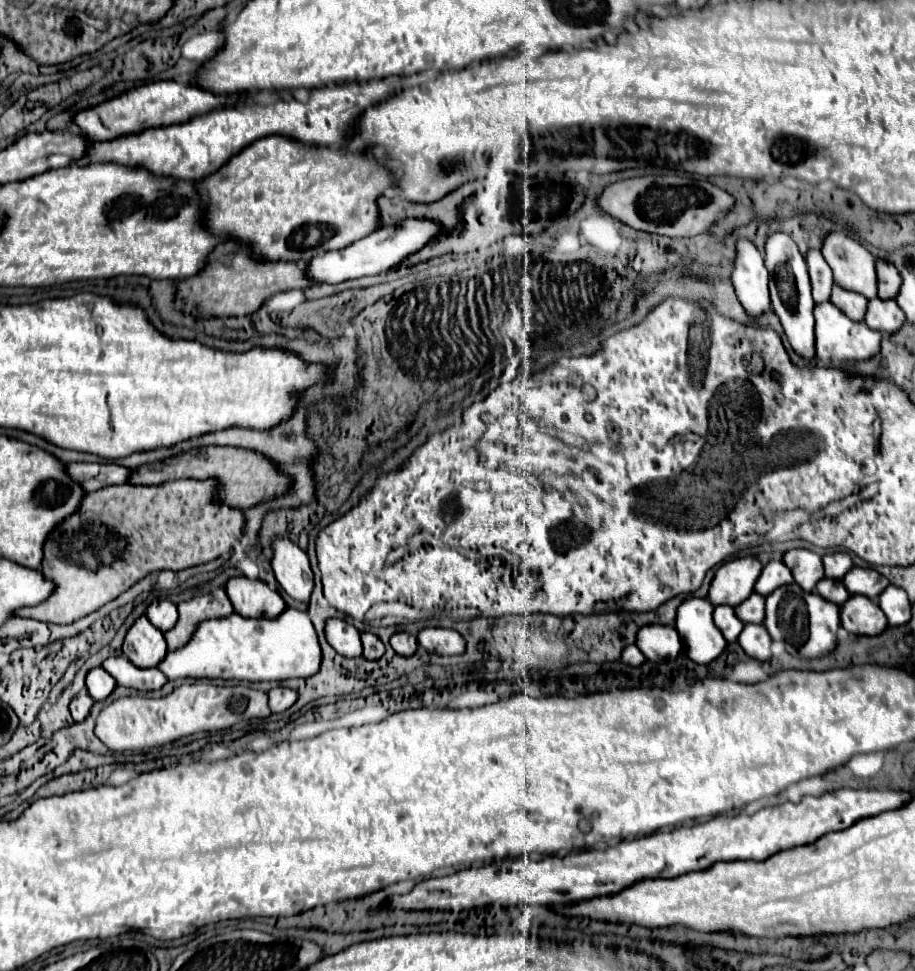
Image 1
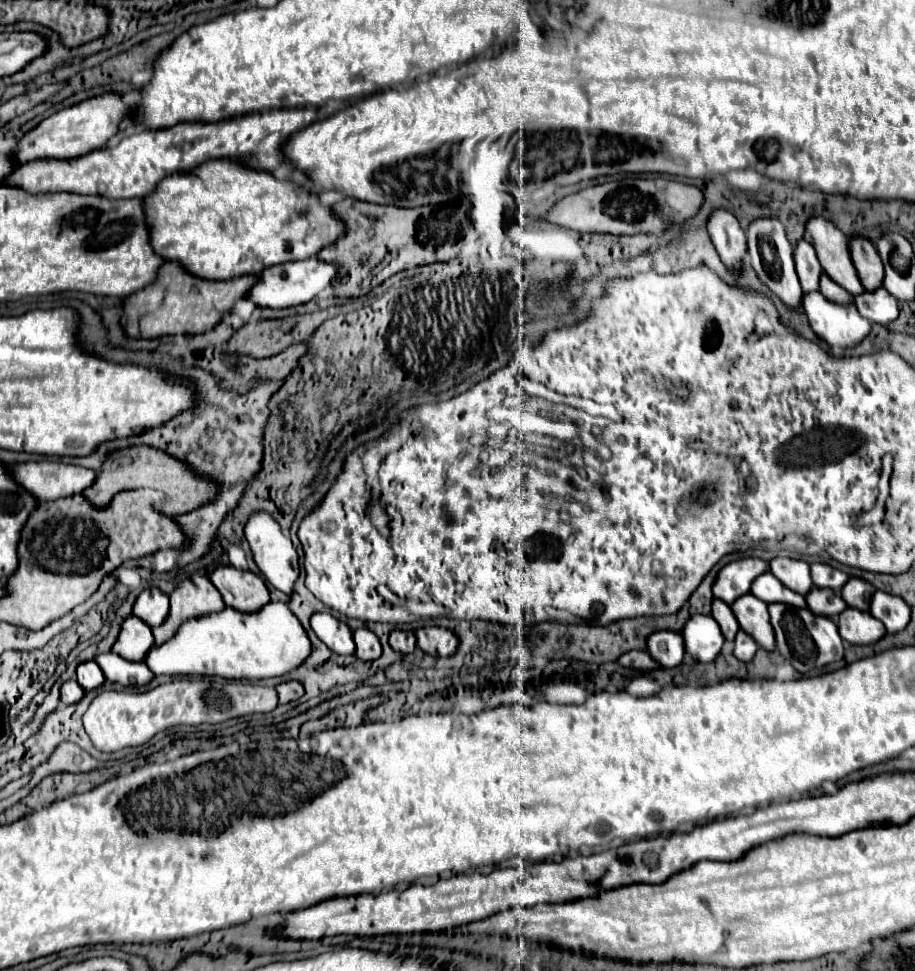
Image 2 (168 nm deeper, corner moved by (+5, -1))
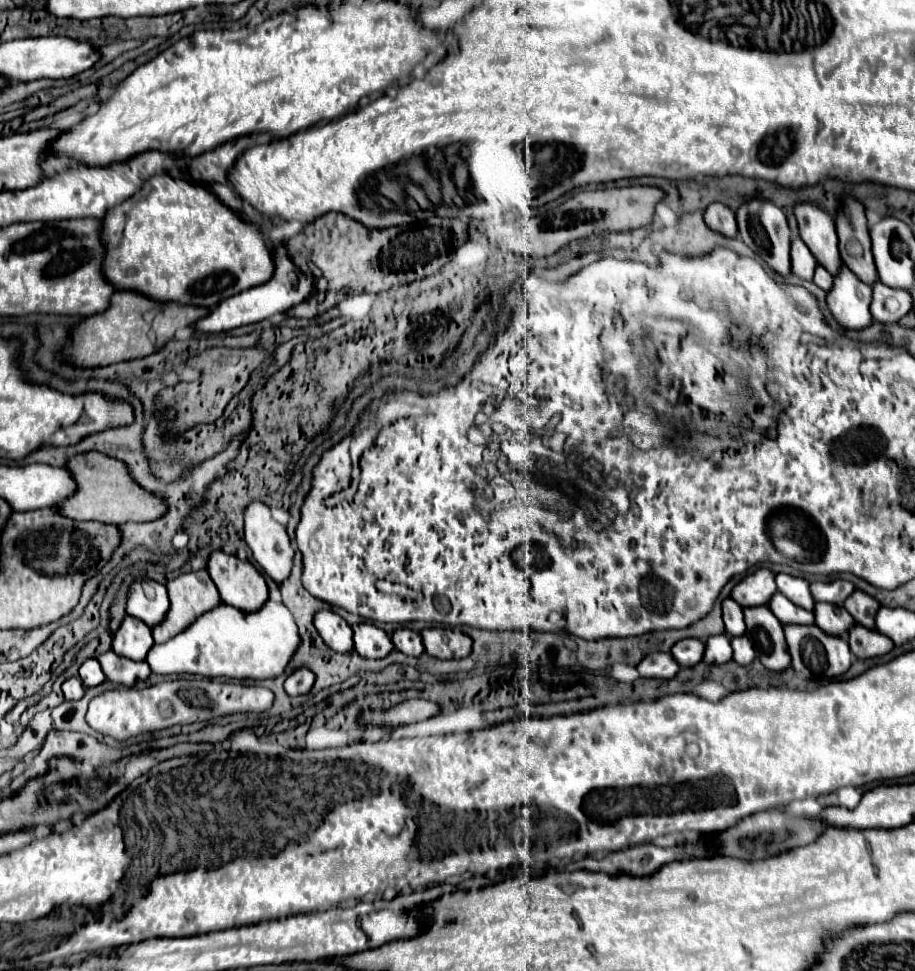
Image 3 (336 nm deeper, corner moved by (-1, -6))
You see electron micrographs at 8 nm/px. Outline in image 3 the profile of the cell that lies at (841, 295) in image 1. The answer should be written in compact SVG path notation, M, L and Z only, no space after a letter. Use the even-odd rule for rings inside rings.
M817 266L813 282L815 282L821 290L825 290L825 292L829 292L829 290L833 288L833 276L831 276L823 266Z

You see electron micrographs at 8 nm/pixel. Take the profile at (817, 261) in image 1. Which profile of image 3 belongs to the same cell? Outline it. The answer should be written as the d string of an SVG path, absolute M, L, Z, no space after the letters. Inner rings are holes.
M793 238L793 242L791 242L791 270L793 270L793 274L803 280L811 280L815 268L817 268L817 260L809 252L805 242L801 238Z

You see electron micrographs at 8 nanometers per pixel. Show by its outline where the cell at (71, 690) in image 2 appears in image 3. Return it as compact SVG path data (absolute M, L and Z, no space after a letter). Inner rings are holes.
M75 676L75 678L69 678L69 680L63 684L63 694L65 694L65 700L83 698L85 686L83 686L83 682L81 682L77 676Z

